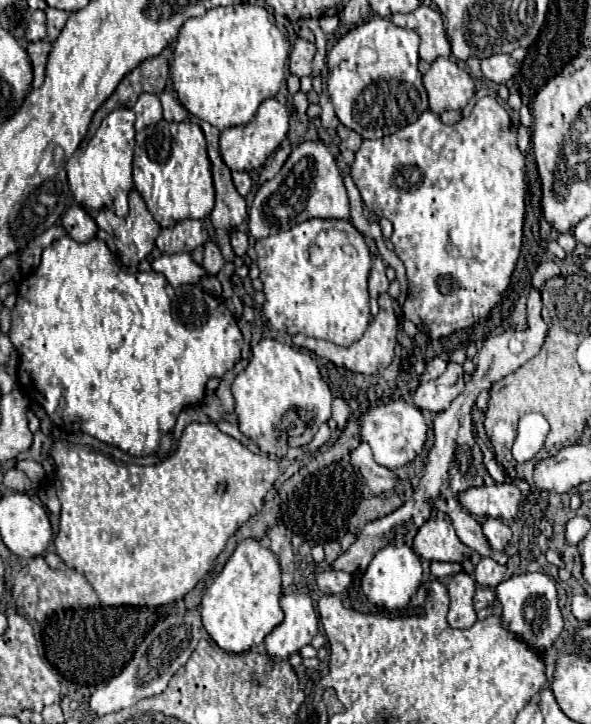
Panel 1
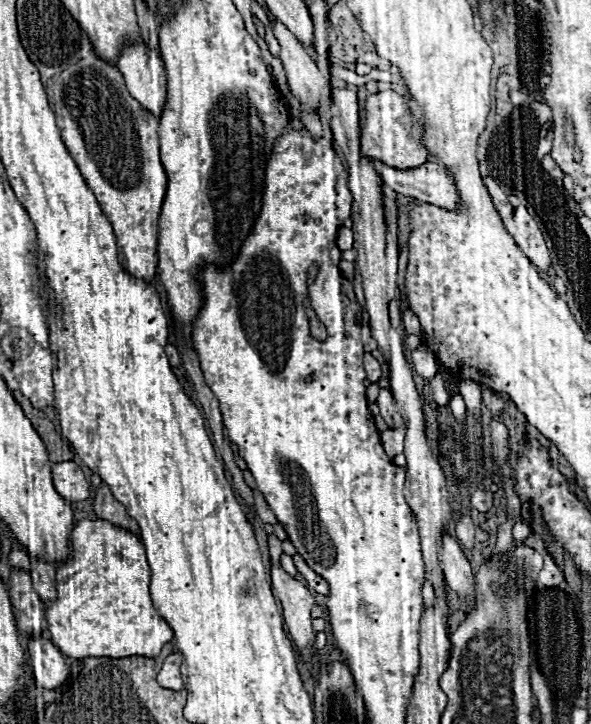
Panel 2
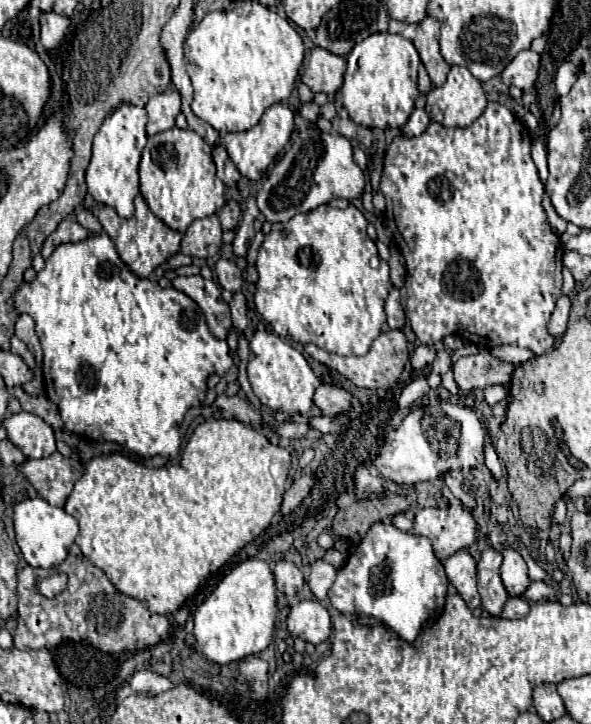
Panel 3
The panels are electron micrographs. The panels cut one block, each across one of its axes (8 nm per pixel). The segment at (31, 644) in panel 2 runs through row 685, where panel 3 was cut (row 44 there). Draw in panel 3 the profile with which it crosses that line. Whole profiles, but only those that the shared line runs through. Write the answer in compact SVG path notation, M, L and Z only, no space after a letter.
M44 12L40 16L40 26L42 26L40 42L38 42L40 52L52 54L62 44L64 36L68 32L68 24L70 24L70 20L66 16L60 16L54 12Z

